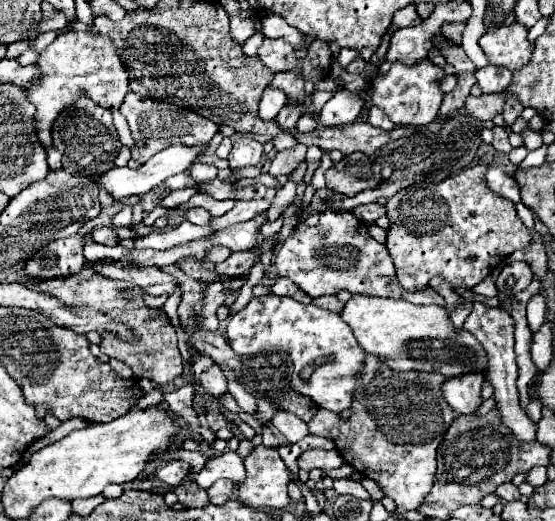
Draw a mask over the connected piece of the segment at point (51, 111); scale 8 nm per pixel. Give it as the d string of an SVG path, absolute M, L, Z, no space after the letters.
M88 31L62 33L44 51L40 51L34 65L38 67L40 77L24 85L24 95L36 107L36 135L40 135L40 143L44 143L46 151L54 147L54 121L68 105L72 105L72 101L80 99L80 95L88 95L94 103L114 113L120 109L124 95L128 93L128 73L124 71L124 65L106 35L94 35Z

